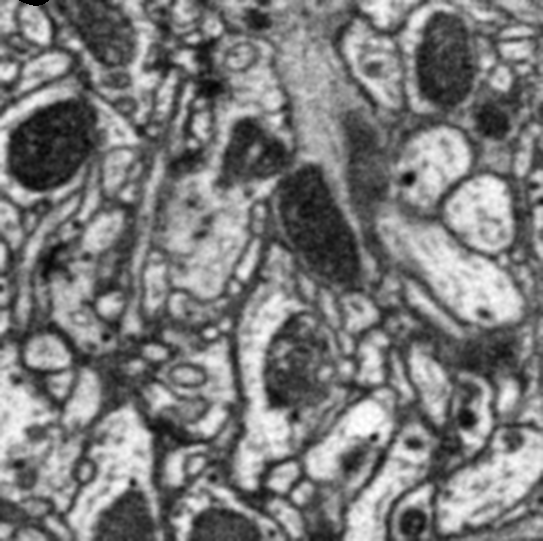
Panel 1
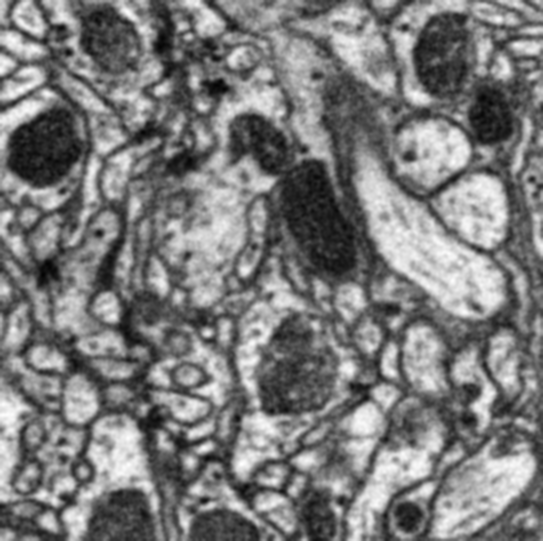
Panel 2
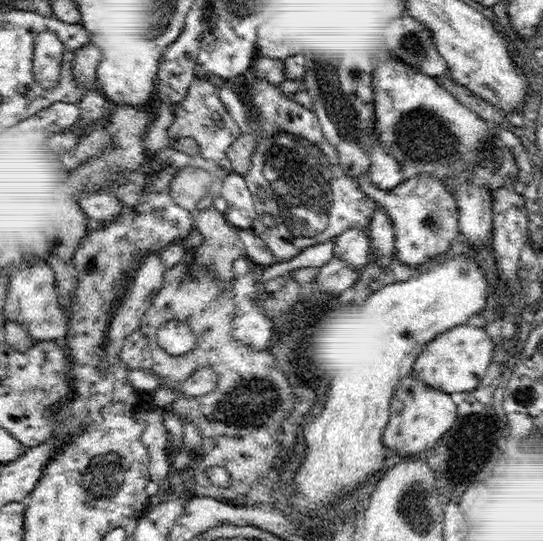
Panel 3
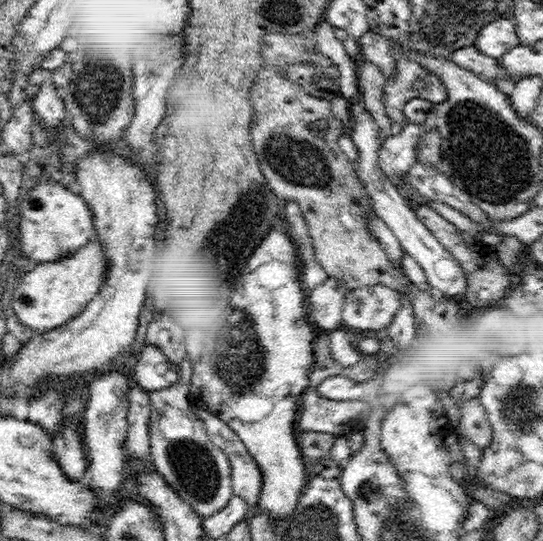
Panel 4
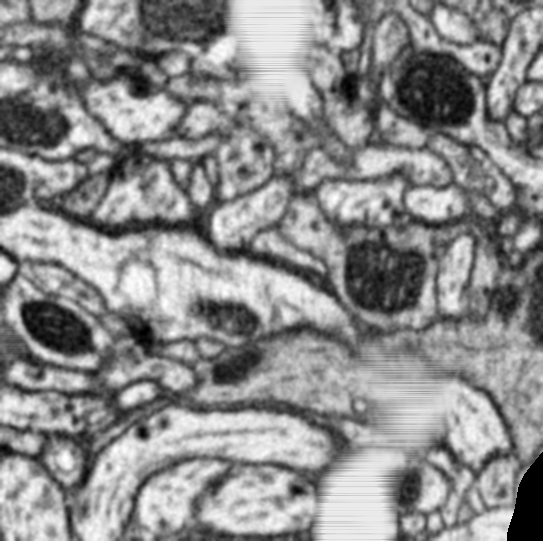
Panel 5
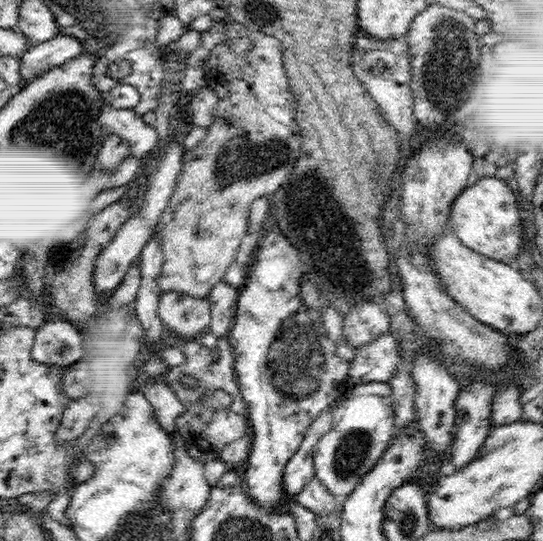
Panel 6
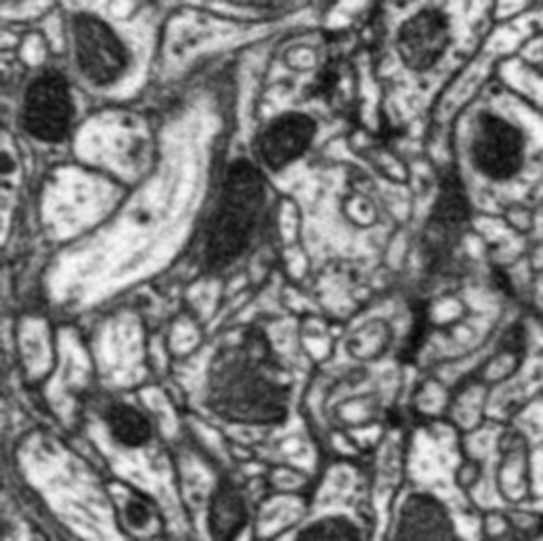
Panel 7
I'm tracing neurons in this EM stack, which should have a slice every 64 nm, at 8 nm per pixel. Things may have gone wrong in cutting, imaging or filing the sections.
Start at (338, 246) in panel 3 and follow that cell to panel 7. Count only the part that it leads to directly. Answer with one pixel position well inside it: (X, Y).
(183, 336)

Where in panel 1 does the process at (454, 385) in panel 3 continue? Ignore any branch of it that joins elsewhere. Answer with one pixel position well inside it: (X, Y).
(479, 211)

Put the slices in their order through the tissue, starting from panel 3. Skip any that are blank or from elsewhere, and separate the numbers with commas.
3, 7, 2, 1, 6, 4, 5

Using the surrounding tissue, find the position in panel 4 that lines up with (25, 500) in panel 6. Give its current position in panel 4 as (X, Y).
(516, 502)

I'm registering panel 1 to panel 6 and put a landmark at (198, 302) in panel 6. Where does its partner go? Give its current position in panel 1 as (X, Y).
(206, 300)

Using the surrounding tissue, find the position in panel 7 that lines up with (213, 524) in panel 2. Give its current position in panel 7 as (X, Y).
(338, 528)

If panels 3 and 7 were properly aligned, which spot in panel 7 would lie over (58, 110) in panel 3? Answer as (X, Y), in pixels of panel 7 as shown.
(503, 412)

